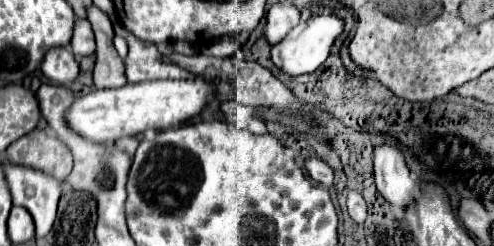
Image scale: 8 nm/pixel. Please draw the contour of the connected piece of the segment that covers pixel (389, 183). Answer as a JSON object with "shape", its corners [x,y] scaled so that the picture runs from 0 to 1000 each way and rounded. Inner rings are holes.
{"shape":[[[771,585],[755,618],[763,772],[804,846],[816,854],[836,821],[844,740],[828,715],[816,618],[804,593]]]}

